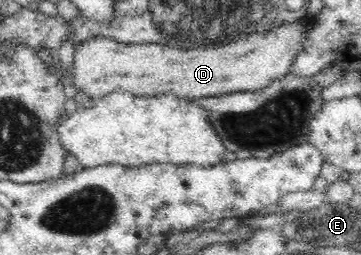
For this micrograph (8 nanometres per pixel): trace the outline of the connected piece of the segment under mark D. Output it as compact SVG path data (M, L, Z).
M307 17L271 27L266 33L249 33L236 38L233 42L224 42L207 49L175 49L158 43L124 44L111 38L95 36L81 42L74 49L71 69L62 70L73 81L76 91L83 91L95 101L113 91L125 91L137 97L157 97L157 95L174 95L181 99L211 97L219 94L259 91L273 81L286 76L296 58L296 53L303 49L303 40L310 26L311 18Z

